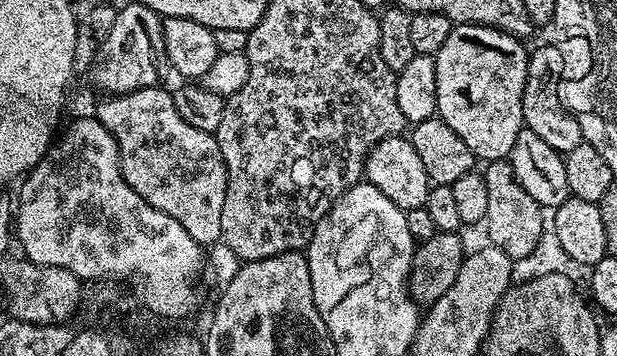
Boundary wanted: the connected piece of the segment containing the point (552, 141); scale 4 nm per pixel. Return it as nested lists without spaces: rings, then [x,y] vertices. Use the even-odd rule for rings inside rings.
[[[556,44],[541,45],[530,52],[527,63],[527,83],[523,91],[524,128],[530,129],[543,139],[548,146],[562,155],[575,151],[582,141],[581,128],[571,113],[565,109],[564,103],[559,99],[559,83],[563,71],[563,55]]]

